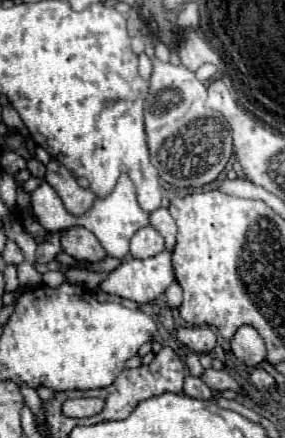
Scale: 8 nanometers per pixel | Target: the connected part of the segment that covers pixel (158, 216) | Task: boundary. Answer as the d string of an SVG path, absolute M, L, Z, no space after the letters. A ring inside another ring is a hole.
M161 207L161 209L153 211L149 217L151 217L151 219L149 219L149 221L151 221L151 227L157 229L157 231L163 235L163 239L165 239L165 249L173 251L173 247L175 247L175 237L177 237L177 225L175 225L175 219L171 217L171 213Z

